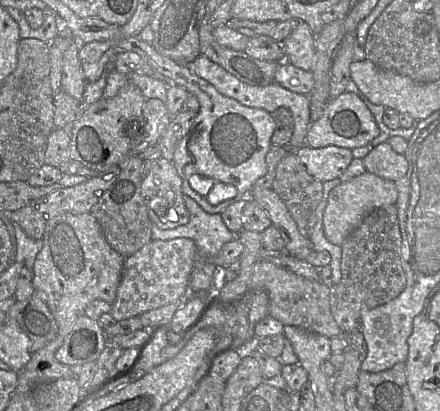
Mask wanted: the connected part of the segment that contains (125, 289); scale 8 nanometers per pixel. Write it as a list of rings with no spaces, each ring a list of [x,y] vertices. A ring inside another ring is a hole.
[[[190,238],[151,240],[134,254],[126,257],[117,296],[111,314],[116,321],[140,316],[180,299],[188,286],[195,262],[196,244]]]

